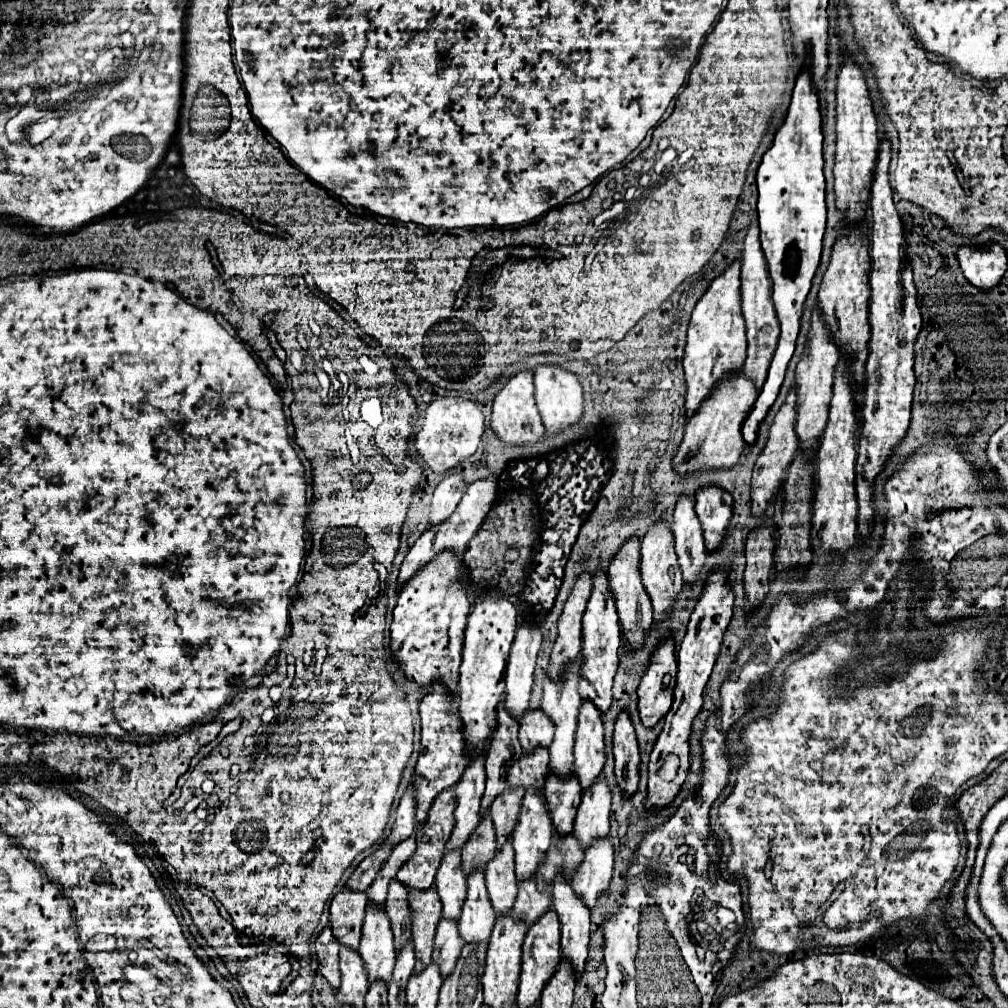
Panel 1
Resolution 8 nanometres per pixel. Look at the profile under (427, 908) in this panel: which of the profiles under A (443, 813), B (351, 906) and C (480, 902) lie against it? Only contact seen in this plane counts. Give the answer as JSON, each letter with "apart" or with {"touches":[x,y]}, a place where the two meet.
{"A":{"touches":[421,890]},"B":"apart","C":"apart"}

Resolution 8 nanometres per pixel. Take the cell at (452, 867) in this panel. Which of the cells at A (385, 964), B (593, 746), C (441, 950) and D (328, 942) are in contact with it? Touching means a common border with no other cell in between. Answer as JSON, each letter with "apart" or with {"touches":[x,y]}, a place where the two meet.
{"A":"apart","B":"apart","C":{"touches":[449,920]},"D":"apart"}

